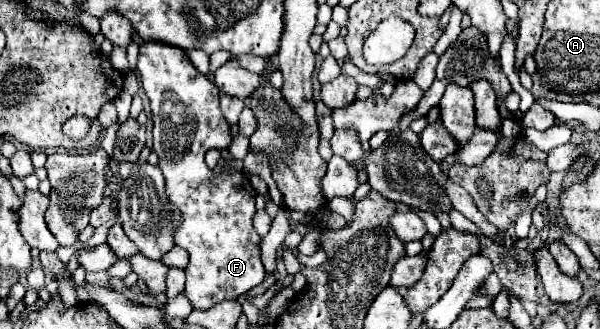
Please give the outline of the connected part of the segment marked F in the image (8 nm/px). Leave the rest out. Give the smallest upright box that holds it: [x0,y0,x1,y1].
[137,41,265,309]

